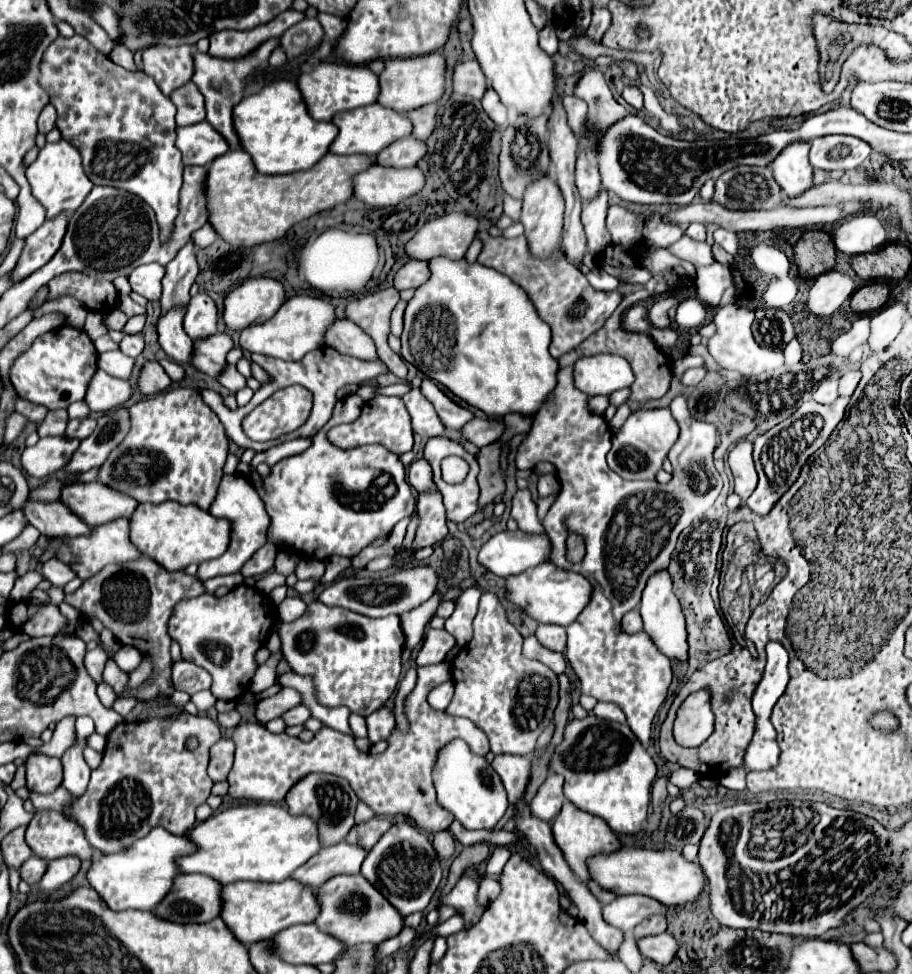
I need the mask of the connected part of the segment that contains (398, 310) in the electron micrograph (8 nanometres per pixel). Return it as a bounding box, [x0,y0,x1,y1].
[391,300,407,336]

